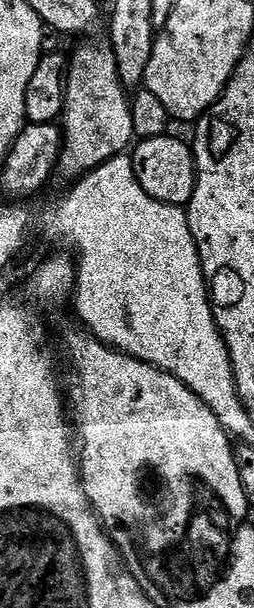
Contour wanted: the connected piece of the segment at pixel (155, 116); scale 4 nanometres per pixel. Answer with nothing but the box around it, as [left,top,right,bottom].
[59,38,171,181]

